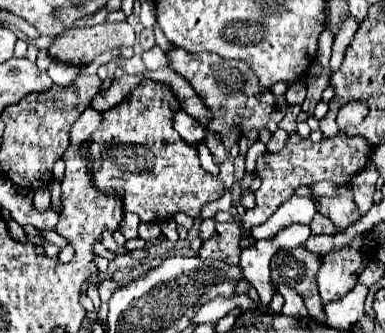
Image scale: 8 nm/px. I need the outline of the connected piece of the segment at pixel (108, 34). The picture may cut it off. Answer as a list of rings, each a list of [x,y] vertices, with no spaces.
[[[103,23],[91,29],[69,29],[55,39],[49,55],[67,65],[89,65],[101,53],[115,47],[133,47],[135,31],[129,23]]]

